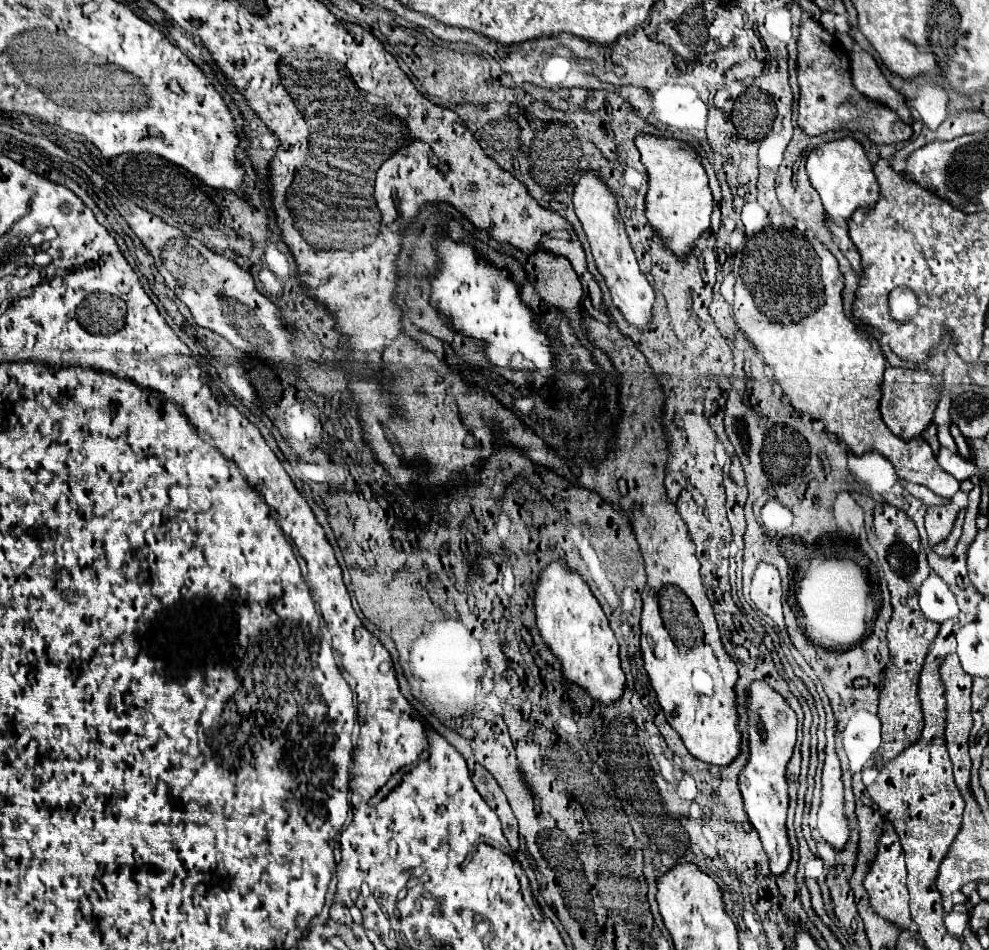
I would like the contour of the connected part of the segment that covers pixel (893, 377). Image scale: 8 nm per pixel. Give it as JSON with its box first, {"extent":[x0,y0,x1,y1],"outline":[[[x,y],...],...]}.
{"extent":[880,367,942,439],"outline":[[[888,367],[884,373],[882,383],[882,399],[880,399],[880,413],[884,423],[890,427],[890,431],[902,439],[914,439],[918,437],[932,421],[934,411],[940,401],[942,391],[942,375],[930,373],[926,367]]]}

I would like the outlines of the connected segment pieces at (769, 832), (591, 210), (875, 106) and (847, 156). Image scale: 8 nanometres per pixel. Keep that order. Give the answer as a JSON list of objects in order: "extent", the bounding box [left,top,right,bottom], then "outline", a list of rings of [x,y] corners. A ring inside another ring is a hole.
[{"extent":[740,681,796,877],"outline":[[[756,681],[748,695],[748,725],[750,725],[750,759],[740,775],[740,791],[750,823],[760,835],[764,851],[770,861],[770,873],[780,877],[788,871],[792,859],[792,847],[786,835],[788,813],[788,783],[786,765],[792,757],[796,743],[796,713],[788,707],[786,699],[778,695],[764,681]]]},{"extent":[572,171,654,329],"outline":[[[586,171],[586,173],[582,173],[582,177],[578,179],[578,183],[574,187],[572,203],[574,203],[578,219],[584,225],[584,231],[588,235],[596,265],[598,265],[600,273],[604,275],[606,285],[610,287],[614,305],[624,313],[624,317],[630,325],[644,329],[652,317],[654,289],[650,287],[648,279],[638,269],[636,255],[630,247],[626,229],[624,229],[624,221],[620,219],[620,209],[618,209],[618,201],[614,197],[614,193],[608,189],[608,185],[604,183],[604,179],[598,173]]]},{"extent":[798,17,912,143],"outline":[[[806,17],[800,25],[798,37],[798,127],[808,135],[822,131],[864,131],[874,143],[898,143],[912,137],[912,127],[904,123],[890,107],[864,97],[852,83],[850,53],[832,33],[828,33],[818,21]]]},{"extent":[806,137,878,219],"outline":[[[842,137],[816,147],[806,163],[812,187],[820,193],[830,217],[848,219],[860,207],[872,207],[878,201],[878,181],[864,147],[854,137]]]}]

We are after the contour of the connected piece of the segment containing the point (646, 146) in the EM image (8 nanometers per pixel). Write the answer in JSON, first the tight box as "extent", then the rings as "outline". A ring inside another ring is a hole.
{"extent":[636,133,712,257],"outline":[[[648,133],[636,135],[636,147],[642,155],[642,163],[648,171],[648,195],[646,195],[646,217],[654,231],[666,241],[666,245],[678,255],[686,257],[692,249],[694,241],[708,229],[710,215],[712,215],[712,191],[708,185],[708,175],[702,167],[702,159],[698,151],[680,141],[680,139],[666,139]],[[682,239],[692,239],[690,245]]]}

